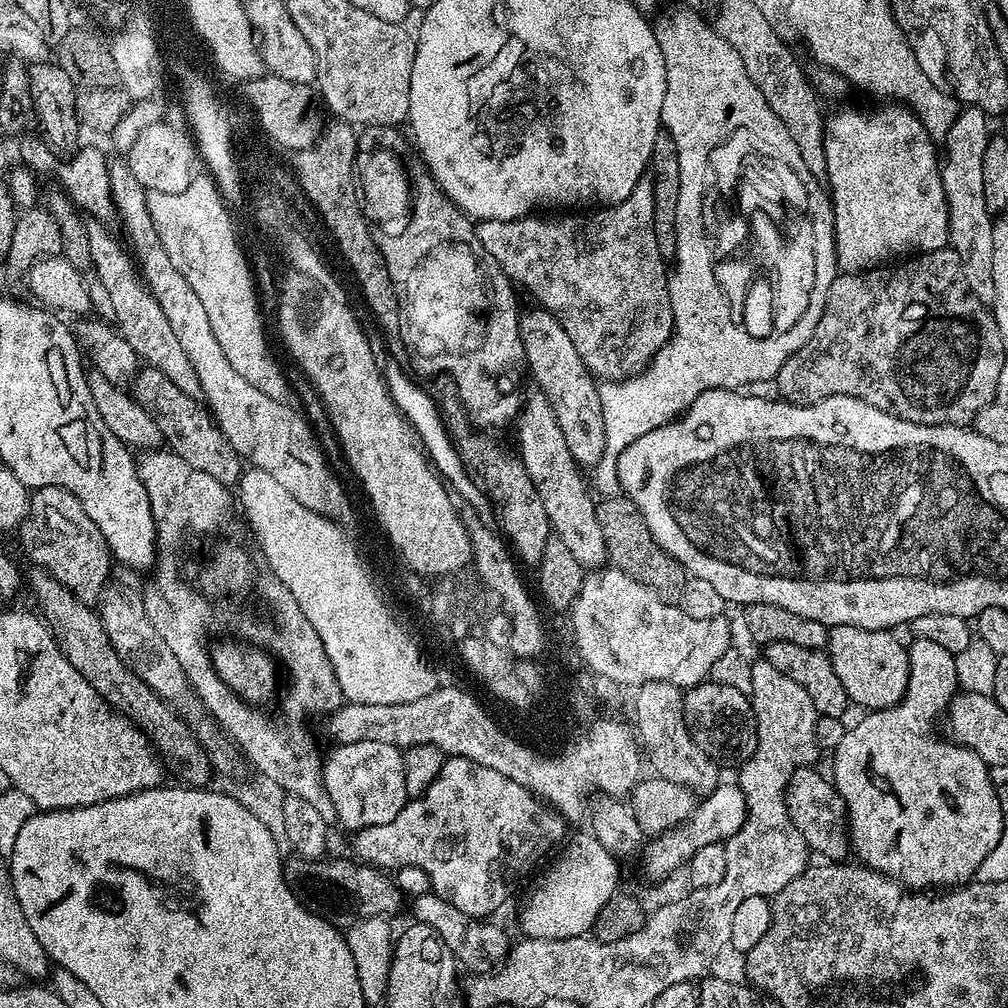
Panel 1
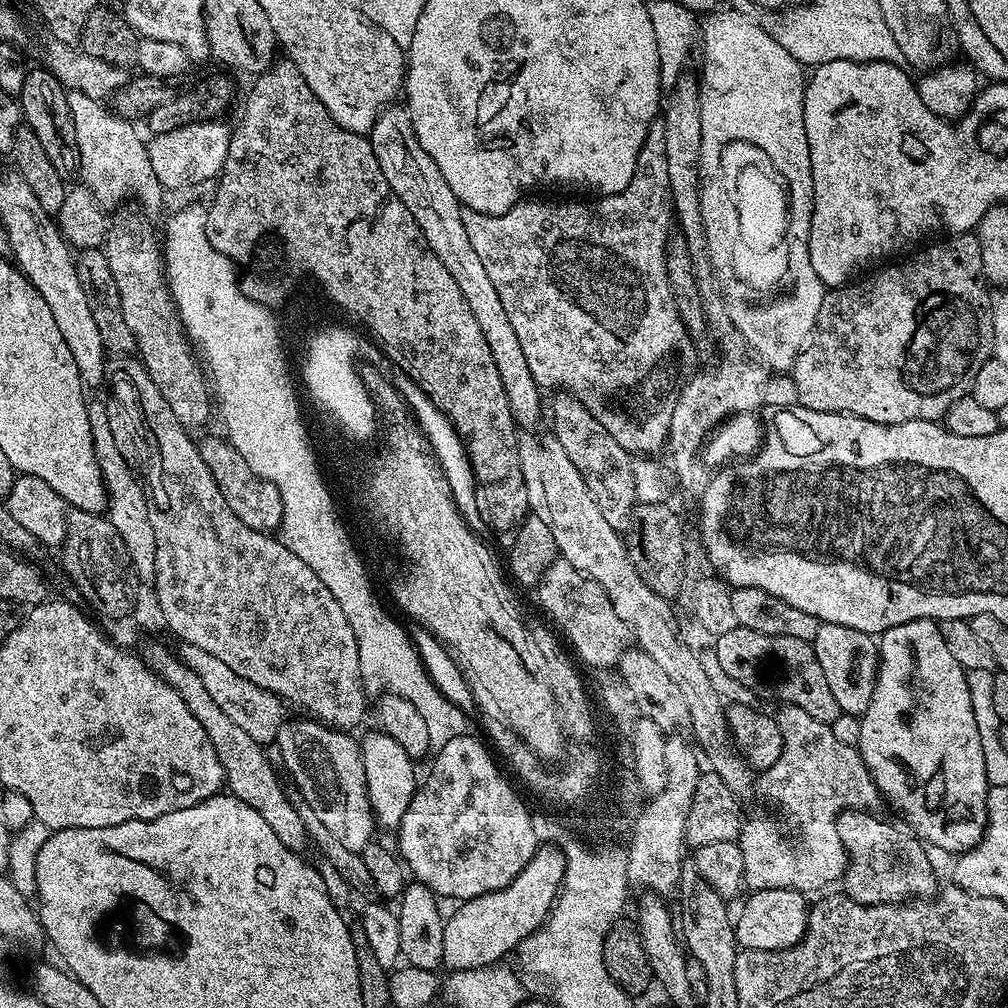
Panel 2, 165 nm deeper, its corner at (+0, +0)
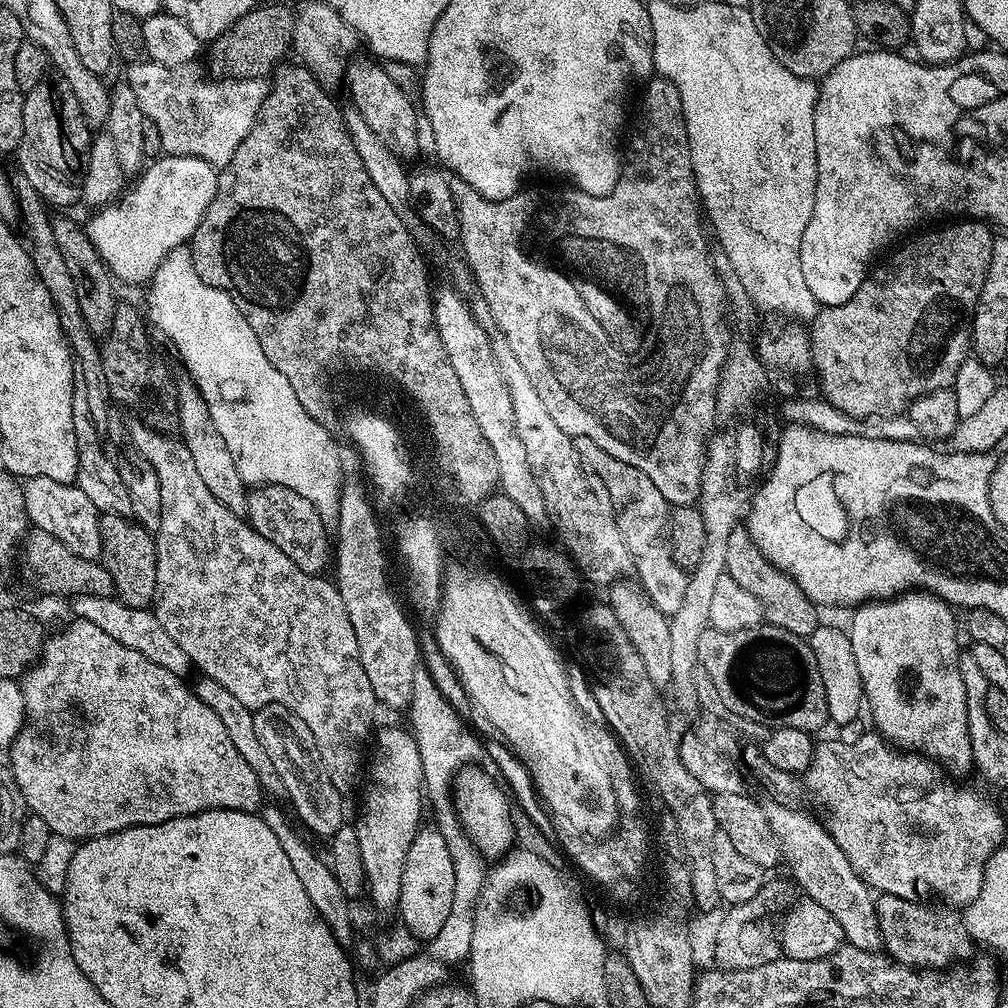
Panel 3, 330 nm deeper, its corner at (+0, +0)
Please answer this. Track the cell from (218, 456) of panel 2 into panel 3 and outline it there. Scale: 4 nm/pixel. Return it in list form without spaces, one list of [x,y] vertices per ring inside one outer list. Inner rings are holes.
[[[262,484],[253,487],[248,494],[248,510],[246,519],[251,524],[252,529],[258,534],[262,534],[262,538],[266,538],[270,542],[274,542],[274,546],[278,546],[278,550],[282,550],[282,554],[286,554],[286,558],[290,558],[290,562],[294,562],[294,566],[298,566],[298,570],[306,570],[307,572],[315,572],[317,574],[325,571],[324,567],[330,564],[330,532],[324,529],[325,517],[322,515],[321,509],[316,508],[302,494],[298,494],[294,490],[290,490],[281,484]]]

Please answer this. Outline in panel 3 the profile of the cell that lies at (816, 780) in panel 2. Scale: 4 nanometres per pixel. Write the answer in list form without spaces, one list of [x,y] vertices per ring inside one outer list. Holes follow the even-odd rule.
[[[875,730],[865,731],[854,745],[846,745],[837,738],[831,738],[825,744],[817,743],[812,750],[812,761],[802,773],[803,787],[807,791],[809,788],[820,799],[821,806],[828,811],[829,821],[827,820],[826,827],[829,834],[834,838],[834,842],[838,842],[838,846],[842,846],[842,854],[850,858],[850,866],[854,866],[862,882],[867,884],[873,893],[914,901],[919,901],[921,898],[935,898],[941,905],[960,910],[964,905],[974,902],[974,898],[978,898],[978,890],[982,890],[986,862],[998,851],[1000,845],[1005,843],[1006,836],[1004,836],[1004,816],[1000,813],[999,806],[990,797],[983,796],[972,788],[963,788],[962,785],[948,779],[952,779],[949,773],[935,760],[929,760],[927,756],[919,752],[901,750],[891,745]]]

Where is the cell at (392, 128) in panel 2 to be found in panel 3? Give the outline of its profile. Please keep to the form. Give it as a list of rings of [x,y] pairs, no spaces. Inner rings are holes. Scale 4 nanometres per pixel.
[[[353,59],[346,68],[346,85],[352,91],[351,103],[358,110],[358,114],[362,114],[362,118],[366,118],[366,122],[370,122],[370,130],[374,130],[374,134],[378,134],[378,138],[382,138],[382,142],[386,142],[386,146],[390,146],[390,150],[396,156],[401,158],[409,158],[420,148],[420,128],[422,132],[422,124],[418,119],[418,108],[412,105],[413,97],[409,93],[404,92],[398,86],[394,79],[390,78],[385,65],[377,62],[375,59],[368,60]]]

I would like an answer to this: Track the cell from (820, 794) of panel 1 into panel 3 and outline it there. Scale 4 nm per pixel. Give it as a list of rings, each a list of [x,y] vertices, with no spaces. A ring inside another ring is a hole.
[[[883,894],[877,895],[875,901],[883,951],[896,963],[917,970],[948,970],[959,965],[959,960],[973,959],[974,941],[957,909]]]

